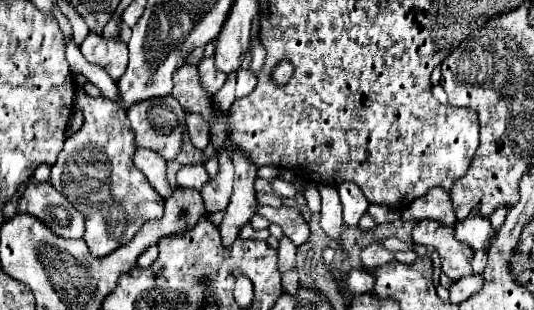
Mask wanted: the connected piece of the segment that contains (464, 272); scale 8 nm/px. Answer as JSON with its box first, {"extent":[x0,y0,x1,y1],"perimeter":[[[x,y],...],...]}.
{"extent":[412,220,474,280],"perimeter":[[[420,220],[412,230],[412,240],[414,244],[424,244],[440,254],[442,270],[448,274],[448,278],[458,280],[472,274],[470,260],[474,250],[454,238],[454,228],[440,226],[434,220]]]}

